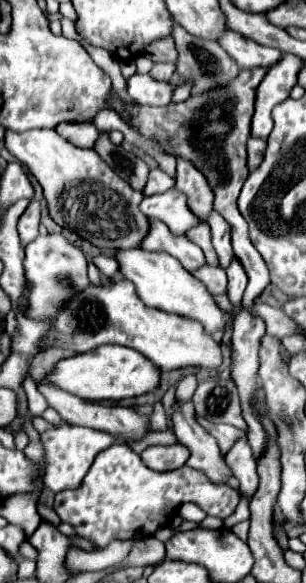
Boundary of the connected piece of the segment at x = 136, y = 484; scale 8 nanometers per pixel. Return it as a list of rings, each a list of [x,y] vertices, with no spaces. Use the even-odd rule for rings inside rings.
[[[117,442],[115,446],[109,446],[101,454],[97,454],[91,470],[83,478],[81,486],[75,490],[63,490],[55,494],[55,512],[61,518],[61,522],[69,522],[75,532],[91,542],[95,542],[99,548],[105,548],[112,540],[143,540],[153,536],[159,528],[167,526],[173,518],[173,512],[185,502],[199,504],[201,510],[205,510],[209,516],[217,518],[229,518],[237,504],[239,504],[239,492],[229,486],[211,486],[211,482],[201,474],[199,470],[193,470],[189,466],[181,466],[171,472],[155,472],[143,464],[139,454],[135,454],[127,444]]]

